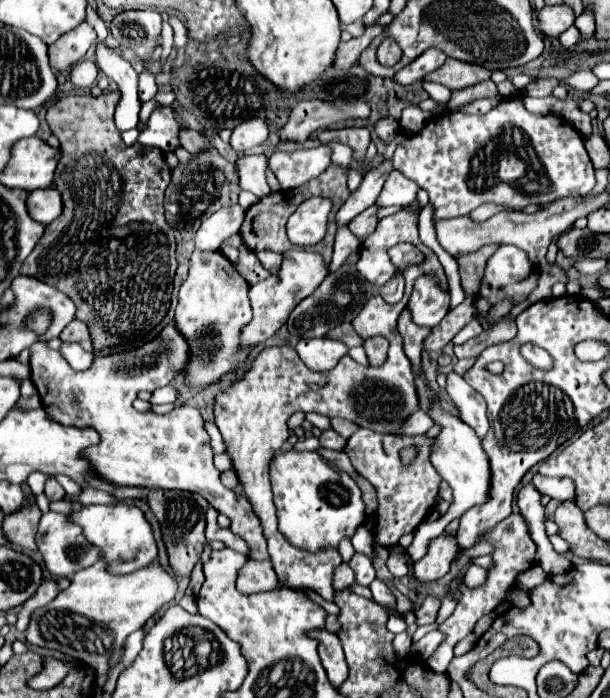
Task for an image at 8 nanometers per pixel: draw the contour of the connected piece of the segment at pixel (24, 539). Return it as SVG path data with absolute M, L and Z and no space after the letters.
M22 482L22 490L24 490L24 506L18 508L18 512L12 512L10 516L4 516L4 534L10 542L28 548L28 550L36 550L34 544L34 536L36 536L36 528L38 528L38 520L42 516L40 508L36 506L36 502L26 502L26 498L32 494L30 486L26 482Z

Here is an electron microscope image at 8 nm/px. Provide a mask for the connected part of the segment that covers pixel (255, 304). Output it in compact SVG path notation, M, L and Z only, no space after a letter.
M290 250L290 252L286 252L284 262L282 262L282 266L278 270L278 276L270 276L268 280L258 282L258 284L254 284L250 288L254 318L242 330L242 344L250 346L250 344L266 342L286 322L286 318L294 310L294 306L302 298L310 296L318 288L318 284L328 276L328 272L330 272L330 266L316 252L306 252L306 250Z

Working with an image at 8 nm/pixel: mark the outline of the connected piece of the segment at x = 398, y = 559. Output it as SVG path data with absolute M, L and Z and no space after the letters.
M390 554L388 560L386 560L386 566L390 570L390 574L394 578L402 578L408 574L408 564L410 564L410 558L408 556L400 556L400 554Z

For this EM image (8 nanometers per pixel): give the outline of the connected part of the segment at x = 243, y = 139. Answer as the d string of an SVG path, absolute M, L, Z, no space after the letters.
M250 118L250 120L244 120L242 124L238 124L234 130L232 130L232 138L230 138L230 144L236 152L244 152L256 144L262 144L266 142L268 138L268 126L264 120L260 118Z

